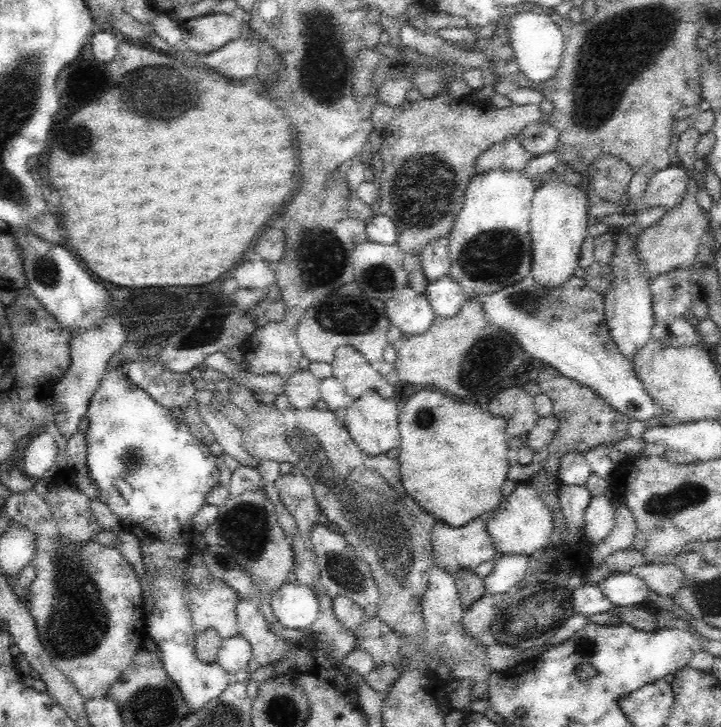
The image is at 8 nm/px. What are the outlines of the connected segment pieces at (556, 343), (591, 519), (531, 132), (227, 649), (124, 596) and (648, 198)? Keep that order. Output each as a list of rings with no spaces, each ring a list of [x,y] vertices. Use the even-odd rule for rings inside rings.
[[[532,275],[518,280],[515,285],[502,291],[491,294],[478,294],[472,298],[482,304],[482,311],[486,313],[492,325],[496,325],[518,341],[522,350],[532,358],[538,358],[546,364],[552,365],[562,376],[579,382],[580,384],[594,390],[610,406],[628,415],[632,419],[645,422],[658,423],[659,426],[678,426],[669,416],[669,412],[659,406],[657,402],[646,392],[643,382],[634,372],[634,363],[628,360],[614,340],[611,339],[607,322],[605,321],[604,298],[588,287],[584,277],[571,276],[564,284],[558,284],[554,288],[543,288],[539,286]]]
[[[594,496],[590,499],[584,514],[584,533],[592,544],[604,540],[615,523],[615,509],[613,498]]]
[[[545,120],[529,124],[517,137],[531,156],[542,156],[557,150],[558,129]]]
[[[236,635],[225,640],[218,650],[216,664],[225,672],[235,674],[246,672],[253,658],[252,646],[242,636]]]
[[[33,488],[24,492],[11,492],[10,496],[5,500],[5,513],[10,520],[26,527],[35,536],[35,545],[37,546],[36,576],[34,582],[30,585],[29,593],[25,596],[23,601],[26,608],[30,611],[30,614],[34,617],[38,637],[40,637],[40,641],[42,645],[44,645],[46,653],[50,656],[50,659],[52,659],[52,664],[75,684],[78,693],[80,693],[85,700],[105,696],[116,680],[122,676],[122,672],[125,672],[126,668],[132,663],[134,656],[137,656],[137,653],[143,647],[143,642],[146,640],[146,637],[148,637],[145,622],[147,615],[144,612],[145,605],[142,597],[144,594],[142,593],[142,585],[140,585],[138,575],[136,575],[136,572],[132,569],[132,565],[121,555],[118,547],[109,547],[97,543],[96,541],[71,543],[60,541],[60,539],[56,537],[58,527],[56,527],[56,520],[52,517],[50,505],[48,505],[44,498],[41,498]]]
[[[673,165],[658,172],[648,184],[646,194],[642,198],[641,204],[643,204],[644,210],[662,206],[665,211],[668,211],[682,201],[689,181],[686,172],[687,170],[683,166]]]

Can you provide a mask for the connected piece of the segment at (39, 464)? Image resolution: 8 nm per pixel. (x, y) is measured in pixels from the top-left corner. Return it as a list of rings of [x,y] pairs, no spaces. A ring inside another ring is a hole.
[[[46,432],[38,434],[28,443],[24,450],[24,472],[32,479],[37,480],[44,476],[55,464],[59,449],[56,440]]]

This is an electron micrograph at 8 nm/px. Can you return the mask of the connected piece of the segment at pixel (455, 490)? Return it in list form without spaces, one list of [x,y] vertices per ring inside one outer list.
[[[430,389],[418,390],[412,396],[401,399],[397,417],[401,437],[397,461],[400,463],[402,484],[404,490],[422,505],[423,509],[434,515],[437,520],[458,528],[478,517],[482,518],[501,503],[501,490],[509,468],[509,438],[504,418],[492,415],[487,410],[482,412],[472,404],[462,404],[440,394],[440,391]]]

